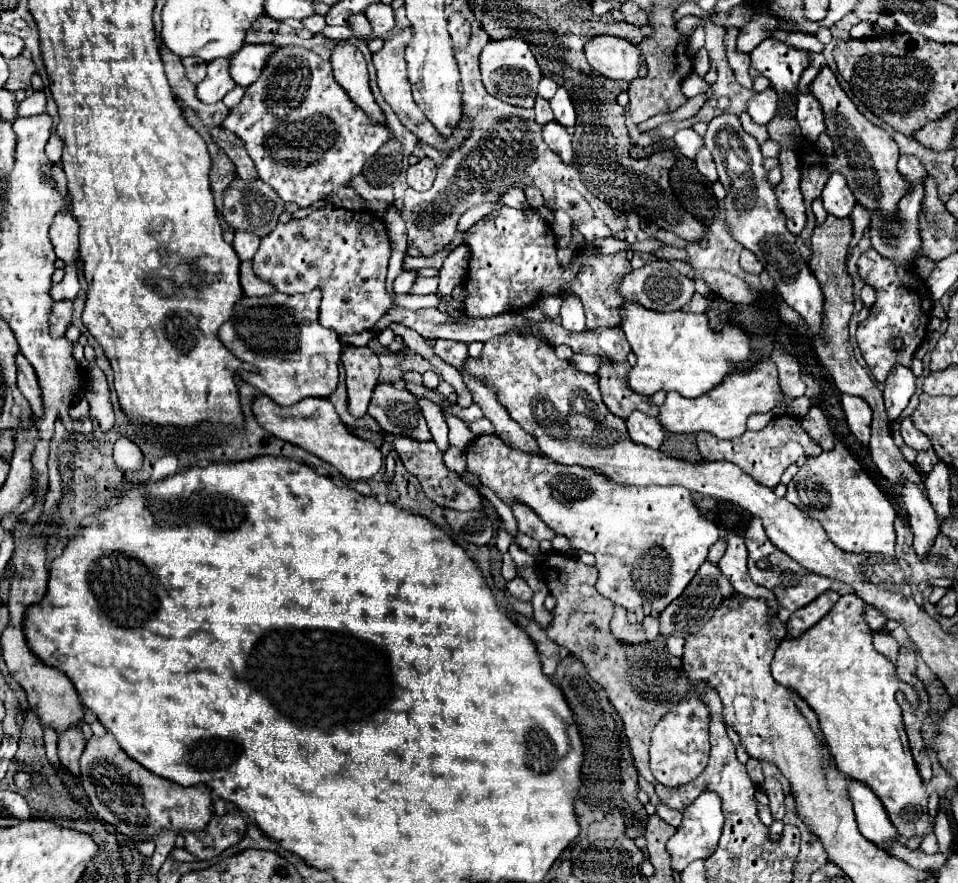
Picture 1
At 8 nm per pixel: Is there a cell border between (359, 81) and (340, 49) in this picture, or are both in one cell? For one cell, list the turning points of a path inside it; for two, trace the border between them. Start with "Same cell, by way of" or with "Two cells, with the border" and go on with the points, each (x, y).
Same cell, by way of (353, 65)

